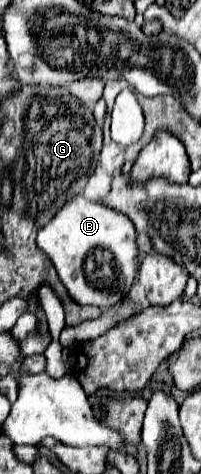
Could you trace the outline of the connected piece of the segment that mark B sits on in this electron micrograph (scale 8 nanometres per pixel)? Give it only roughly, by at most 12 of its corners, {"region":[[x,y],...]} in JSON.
{"region":[[73,197],[37,235],[77,305],[113,305],[83,273],[97,247],[121,261],[119,293],[137,275],[129,217]]}

